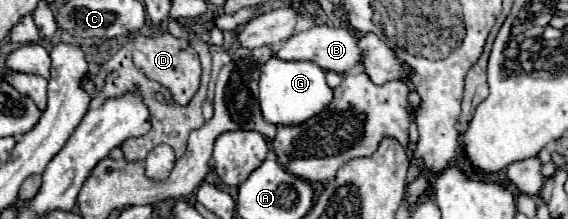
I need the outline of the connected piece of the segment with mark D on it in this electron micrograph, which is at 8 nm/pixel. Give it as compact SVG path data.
M161 33L161 35L131 35L135 47L133 47L133 63L135 67L151 81L159 83L161 87L165 87L171 93L171 99L185 107L191 103L191 99L195 97L197 89L199 89L199 81L201 81L201 61L197 51L191 47L189 39L177 39L171 33Z

